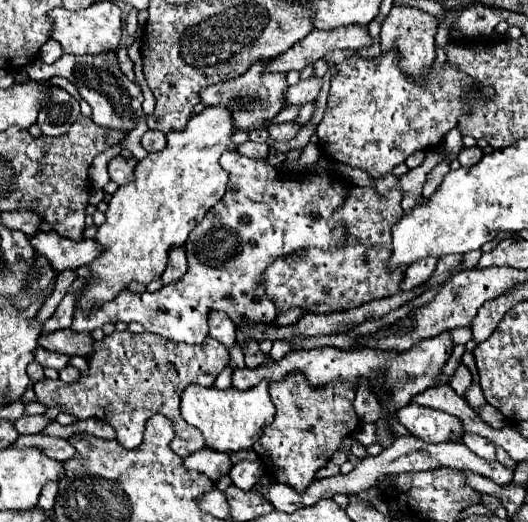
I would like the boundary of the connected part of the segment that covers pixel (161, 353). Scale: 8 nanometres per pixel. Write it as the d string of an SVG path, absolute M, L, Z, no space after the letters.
M114 331L112 335L106 335L102 341L94 343L94 355L88 357L88 371L76 383L68 385L60 379L56 379L56 381L42 379L42 381L34 383L34 393L36 393L38 403L42 403L46 407L56 405L62 409L62 413L72 415L76 421L84 421L84 419L94 417L98 421L112 425L116 431L118 443L126 449L134 449L142 443L146 421L152 415L160 413L160 415L168 417L176 429L176 437L172 441L172 451L180 457L186 457L186 455L192 455L194 451L200 451L204 447L204 439L202 439L202 433L198 433L198 429L190 427L180 417L180 395L188 385L212 387L218 373L228 365L228 361L230 361L228 349L212 337L206 337L206 341L202 345L186 345L186 343L174 345L174 343L162 343L160 337L154 333L134 335L130 331Z

